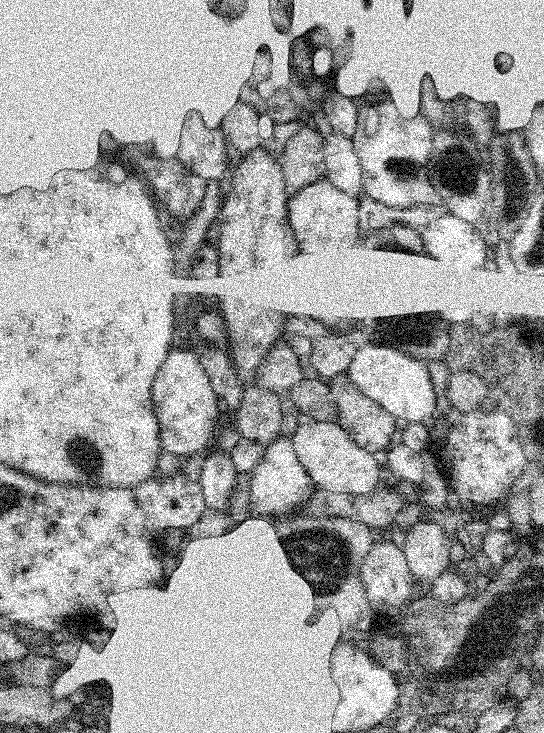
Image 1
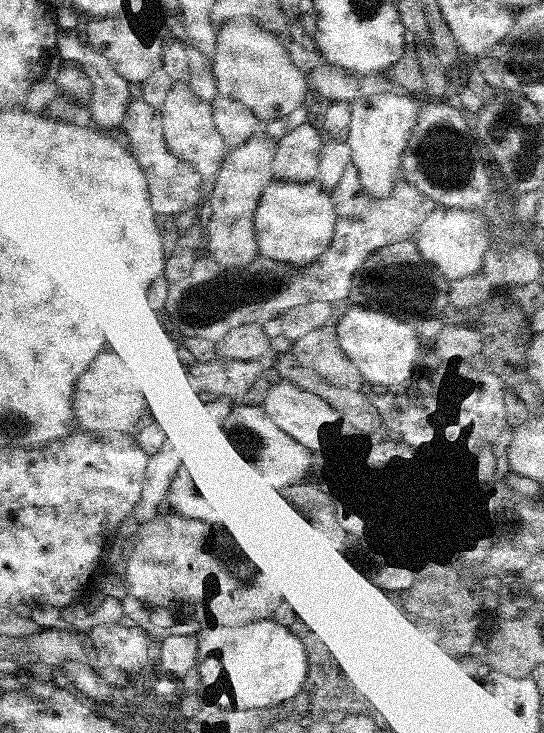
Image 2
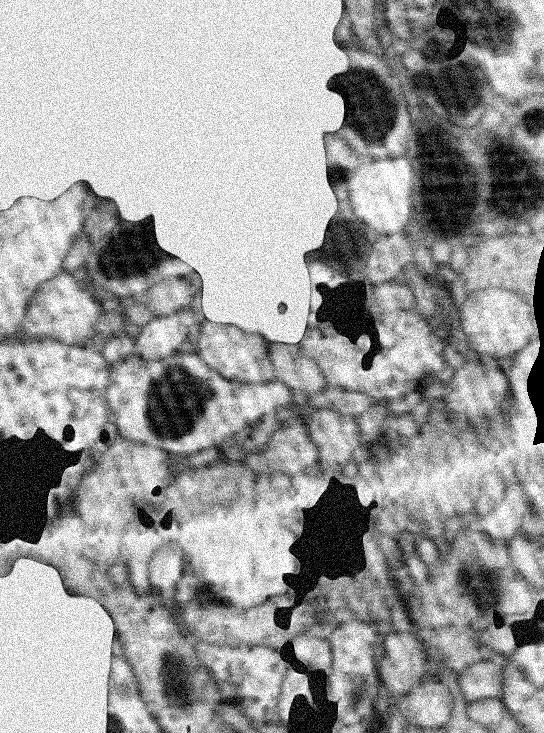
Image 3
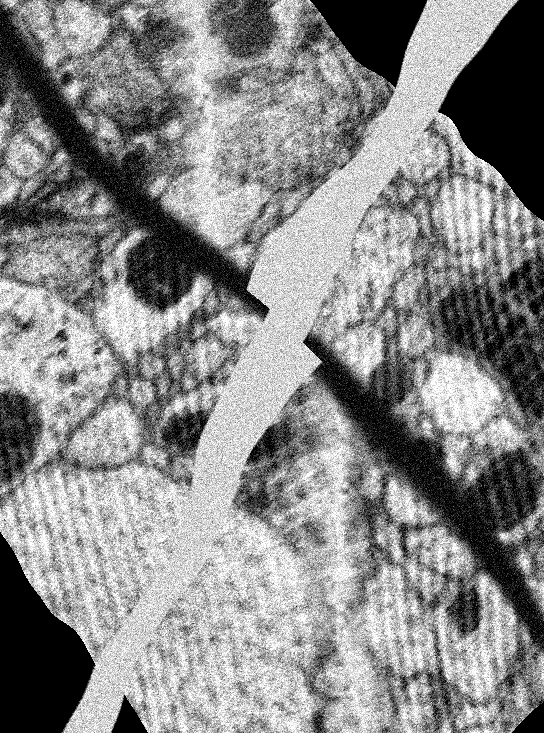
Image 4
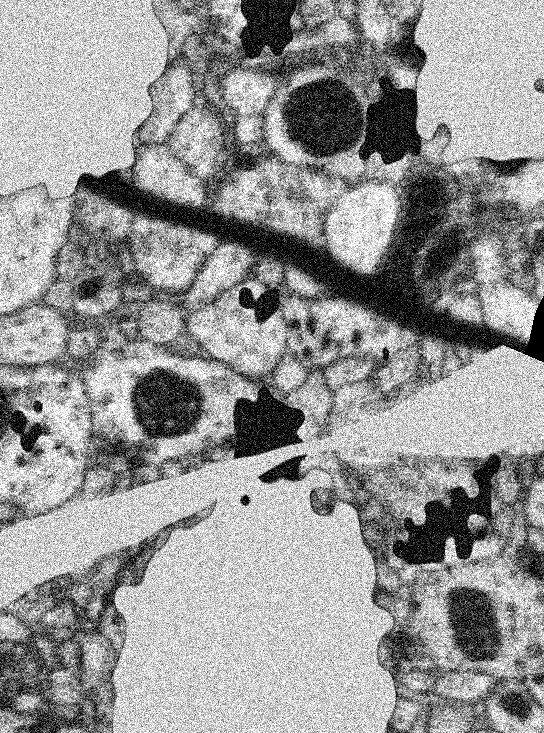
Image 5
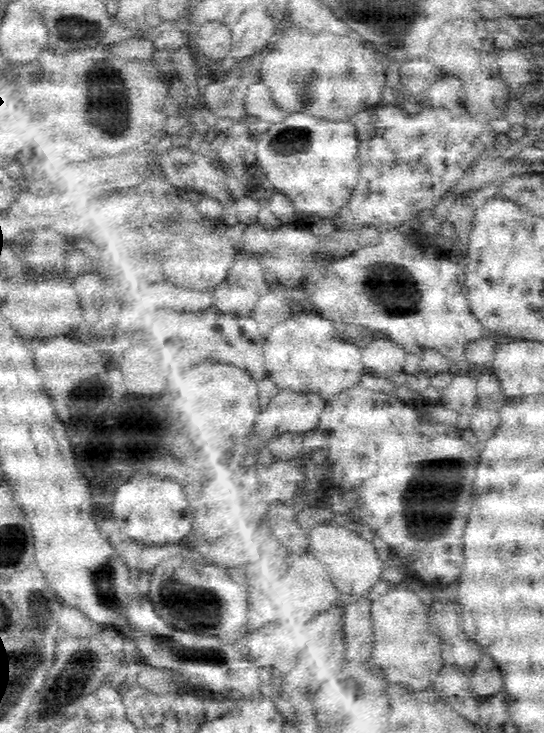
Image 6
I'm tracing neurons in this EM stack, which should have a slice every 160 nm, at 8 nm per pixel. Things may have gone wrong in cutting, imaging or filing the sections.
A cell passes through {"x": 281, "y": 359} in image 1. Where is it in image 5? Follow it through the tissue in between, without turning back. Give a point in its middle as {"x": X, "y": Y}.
{"x": 160, "y": 322}

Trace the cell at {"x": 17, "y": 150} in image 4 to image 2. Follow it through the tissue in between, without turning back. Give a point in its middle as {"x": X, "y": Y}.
{"x": 180, "y": 654}

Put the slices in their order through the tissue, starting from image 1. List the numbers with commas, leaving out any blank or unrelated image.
1, 2, 3, 4, 5, 6

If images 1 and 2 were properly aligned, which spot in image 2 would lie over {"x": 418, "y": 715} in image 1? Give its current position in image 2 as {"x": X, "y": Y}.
{"x": 339, "y": 708}

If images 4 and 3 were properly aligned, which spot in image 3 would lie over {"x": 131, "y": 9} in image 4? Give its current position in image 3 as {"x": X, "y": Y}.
{"x": 393, "y": 625}

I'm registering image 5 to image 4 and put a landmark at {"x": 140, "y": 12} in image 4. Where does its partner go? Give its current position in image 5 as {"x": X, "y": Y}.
{"x": 412, "y": 677}

